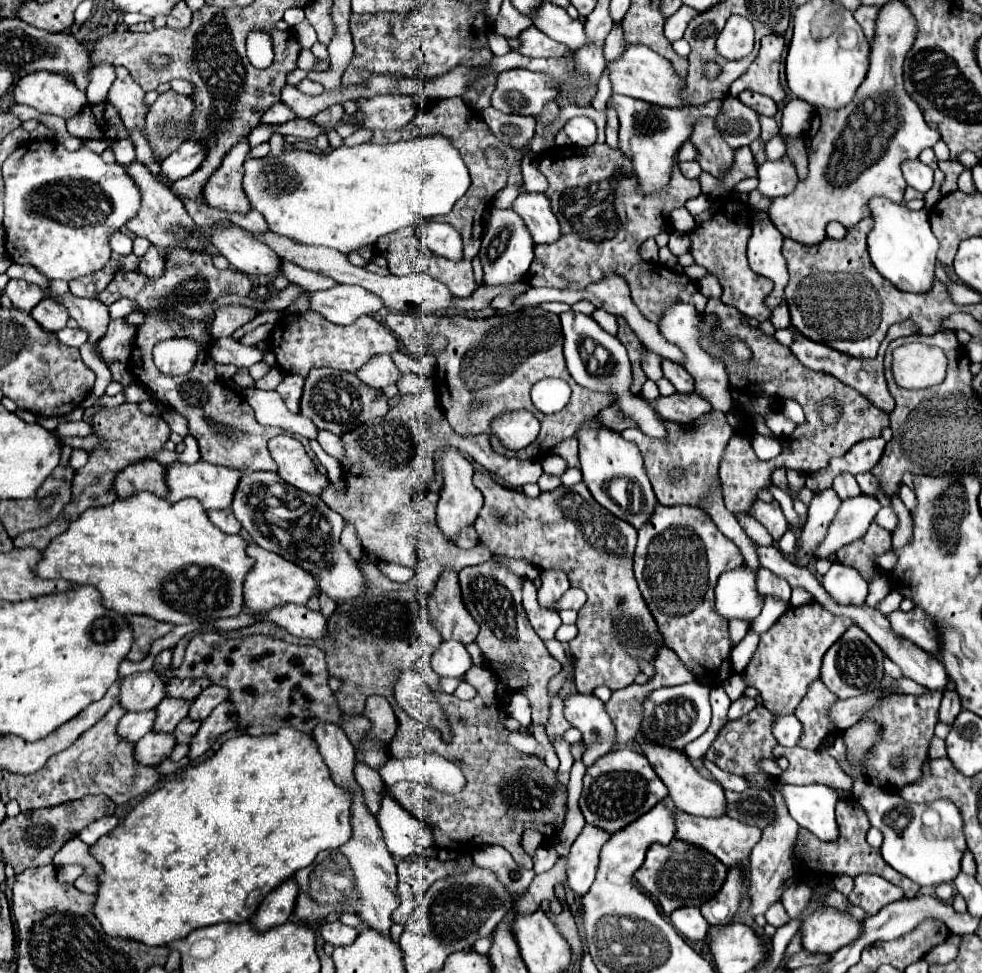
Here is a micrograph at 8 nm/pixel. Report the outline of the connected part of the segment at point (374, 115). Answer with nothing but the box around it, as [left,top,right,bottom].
[358,96,420,130]

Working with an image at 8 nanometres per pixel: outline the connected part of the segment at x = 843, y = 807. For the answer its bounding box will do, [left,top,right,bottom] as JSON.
[798,800,920,898]

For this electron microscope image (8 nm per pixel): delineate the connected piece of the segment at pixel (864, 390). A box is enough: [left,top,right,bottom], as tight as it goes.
[790,320,918,412]

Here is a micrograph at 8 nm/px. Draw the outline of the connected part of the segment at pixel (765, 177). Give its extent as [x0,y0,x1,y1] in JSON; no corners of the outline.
[758,156,798,198]

